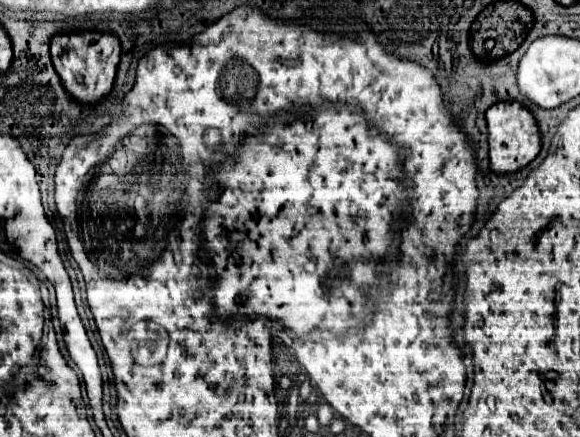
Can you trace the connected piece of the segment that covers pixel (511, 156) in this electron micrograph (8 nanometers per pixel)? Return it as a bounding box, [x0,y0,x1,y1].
[487,103,541,173]

